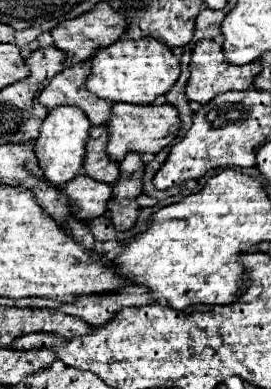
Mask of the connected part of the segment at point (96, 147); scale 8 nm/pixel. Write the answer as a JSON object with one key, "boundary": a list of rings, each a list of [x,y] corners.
{"boundary":[[[93,126],[91,138],[87,140],[83,172],[87,176],[91,176],[93,180],[113,184],[119,178],[119,166],[107,158],[105,144],[107,144],[105,128],[103,126]]]}

